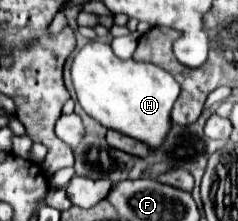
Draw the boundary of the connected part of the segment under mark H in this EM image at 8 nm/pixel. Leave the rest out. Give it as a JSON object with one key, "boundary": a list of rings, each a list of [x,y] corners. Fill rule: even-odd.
{"boundary":[[[90,40],[72,60],[72,84],[80,106],[88,116],[118,130],[126,136],[158,148],[170,128],[170,110],[180,94],[178,82],[160,66],[150,62],[136,62],[134,58],[122,60],[112,52],[110,44]]]}

